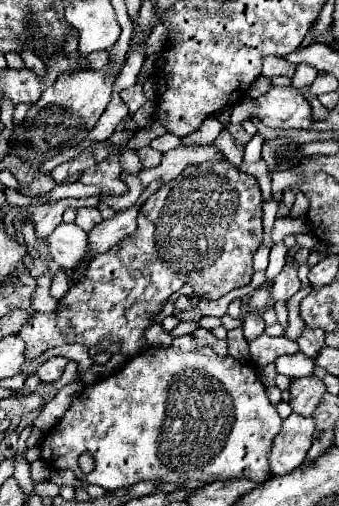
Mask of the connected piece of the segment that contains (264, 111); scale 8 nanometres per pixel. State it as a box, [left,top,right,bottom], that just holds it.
[251,86,311,128]

